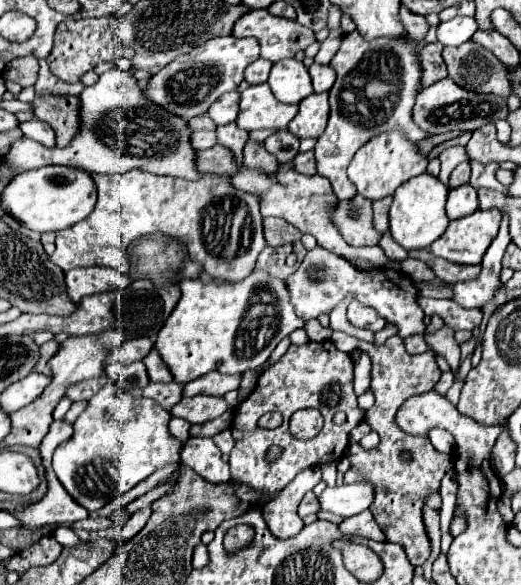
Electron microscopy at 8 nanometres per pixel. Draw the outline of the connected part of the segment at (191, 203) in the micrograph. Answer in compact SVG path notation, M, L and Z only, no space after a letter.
M132 169L122 175L94 175L94 183L98 189L94 211L78 225L56 233L56 251L50 259L62 271L104 265L128 273L128 245L144 235L166 231L186 245L190 259L198 261L208 277L242 281L252 273L258 253L266 247L258 199L252 195L250 201L248 193L232 187L230 177L206 173L198 181L186 181Z

